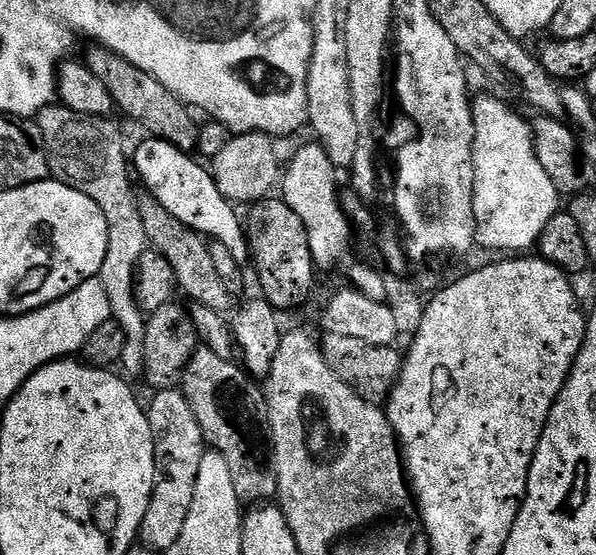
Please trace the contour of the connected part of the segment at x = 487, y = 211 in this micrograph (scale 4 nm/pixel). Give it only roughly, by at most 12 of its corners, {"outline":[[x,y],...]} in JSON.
{"outline":[[473,102],[474,227],[530,251],[560,212],[531,126]]}

